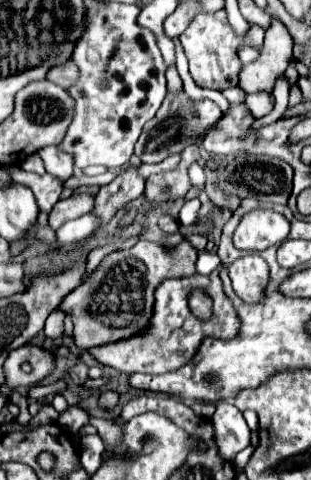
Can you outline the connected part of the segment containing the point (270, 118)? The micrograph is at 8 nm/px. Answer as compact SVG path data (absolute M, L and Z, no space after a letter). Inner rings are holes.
M282 74L276 81L272 96L275 99L275 106L273 111L261 118L255 120L252 125L254 131L258 130L262 126L266 126L281 118L283 114L286 112L288 107L288 99L289 99L289 87L288 87L288 80L285 74Z

